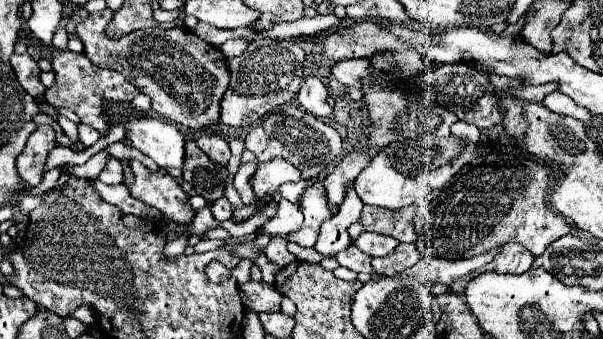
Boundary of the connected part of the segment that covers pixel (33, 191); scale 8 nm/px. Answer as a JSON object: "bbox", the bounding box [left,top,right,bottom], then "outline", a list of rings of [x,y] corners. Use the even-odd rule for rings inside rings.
{"bbox":[23,167,62,196],"outline":[[[56,167],[51,169],[46,173],[46,175],[43,177],[43,182],[39,184],[37,187],[33,188],[27,188],[25,192],[23,192],[26,196],[36,196],[42,193],[47,192],[50,189],[53,189],[56,186],[56,183],[61,176],[62,173],[62,167]]]}

